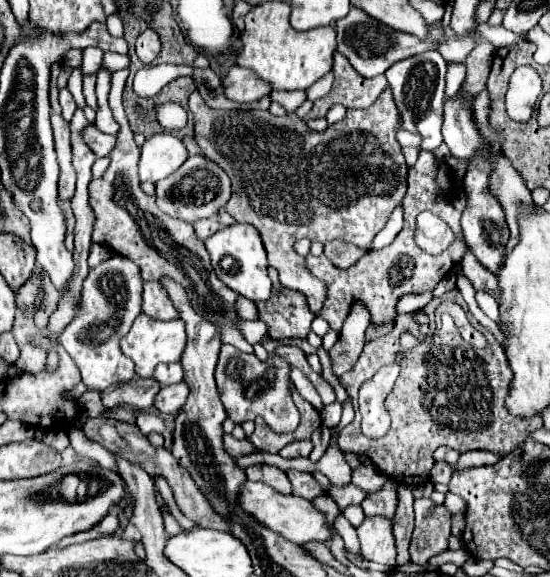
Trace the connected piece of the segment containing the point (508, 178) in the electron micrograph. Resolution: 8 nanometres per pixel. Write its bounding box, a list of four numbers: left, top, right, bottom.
[490,153,532,239]

